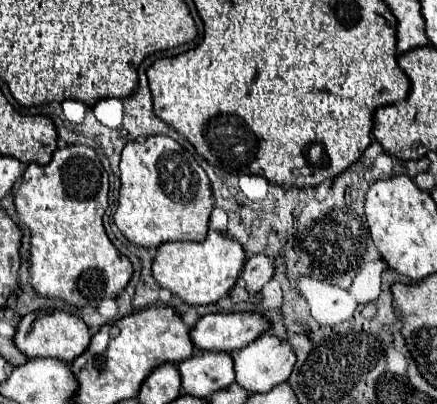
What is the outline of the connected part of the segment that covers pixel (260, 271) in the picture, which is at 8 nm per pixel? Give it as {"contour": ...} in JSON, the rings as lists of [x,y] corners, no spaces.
{"contour":[[[256,255],[252,257],[244,269],[242,269],[242,279],[244,279],[244,289],[248,293],[258,293],[270,279],[272,279],[272,261],[266,255]]]}

